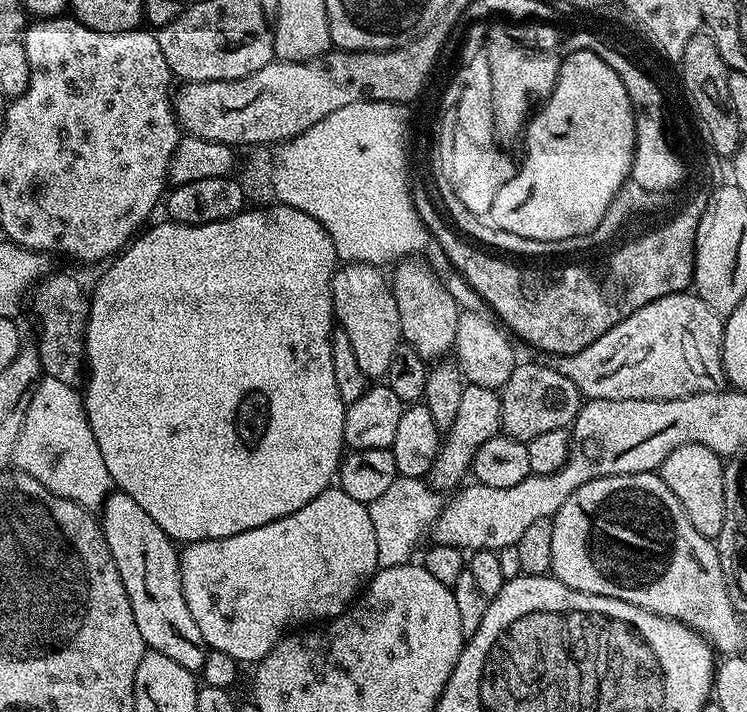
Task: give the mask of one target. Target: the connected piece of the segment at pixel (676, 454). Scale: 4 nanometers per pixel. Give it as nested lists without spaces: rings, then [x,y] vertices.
[[[701,444],[678,446],[660,463],[658,474],[670,486],[670,494],[678,498],[682,510],[686,510],[686,518],[698,530],[698,534],[715,538],[720,535],[722,522],[726,518],[726,494],[724,493],[725,461],[714,450]]]

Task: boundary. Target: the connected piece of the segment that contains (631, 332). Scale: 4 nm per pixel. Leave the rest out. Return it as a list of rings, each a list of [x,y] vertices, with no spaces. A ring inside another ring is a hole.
[[[691,291],[679,292],[678,294],[670,294],[666,298],[658,298],[649,304],[641,304],[632,311],[636,312],[630,313],[625,320],[617,319],[607,332],[603,332],[597,340],[590,342],[590,346],[578,350],[578,354],[551,357],[550,367],[558,370],[558,374],[562,374],[562,378],[570,378],[570,382],[574,382],[574,386],[580,392],[581,397],[588,400],[673,400],[674,398],[686,398],[703,392],[719,392],[725,387],[724,363],[720,358],[724,325],[721,317],[717,316],[716,311],[710,306],[706,306],[704,300],[701,300],[699,296]]]

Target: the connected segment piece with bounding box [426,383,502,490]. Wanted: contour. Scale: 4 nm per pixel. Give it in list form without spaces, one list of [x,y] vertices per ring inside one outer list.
[[[465,383],[462,399],[458,406],[458,414],[455,415],[454,422],[443,433],[440,453],[436,455],[432,471],[426,477],[428,484],[437,490],[452,487],[455,489],[461,483],[459,480],[464,475],[466,477],[469,475],[472,459],[478,446],[490,438],[501,435],[501,416],[502,406],[500,405],[500,393],[497,389]]]

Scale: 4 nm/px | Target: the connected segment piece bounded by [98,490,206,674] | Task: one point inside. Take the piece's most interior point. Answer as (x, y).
(148, 562)

